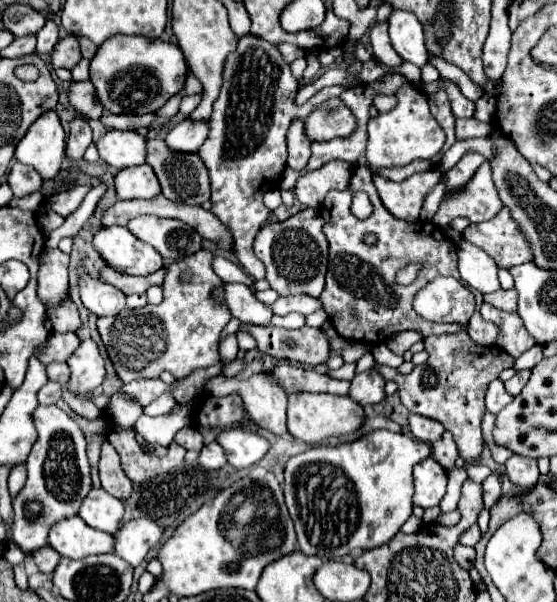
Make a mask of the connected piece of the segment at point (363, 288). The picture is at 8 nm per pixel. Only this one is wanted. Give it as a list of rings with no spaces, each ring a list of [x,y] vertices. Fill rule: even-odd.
[[[367,167],[355,169],[355,173],[351,177],[351,187],[347,191],[329,191],[327,193],[325,203],[321,207],[321,217],[325,219],[323,233],[327,235],[327,241],[329,241],[329,271],[327,271],[327,283],[325,283],[325,289],[319,297],[319,301],[323,303],[323,309],[327,311],[333,327],[337,329],[337,333],[341,337],[345,335],[345,337],[361,339],[361,341],[379,343],[379,341],[387,339],[389,335],[399,333],[399,331],[407,331],[407,329],[421,331],[423,337],[441,335],[441,333],[459,333],[461,331],[461,325],[457,325],[457,323],[433,323],[433,321],[427,321],[421,315],[417,315],[415,309],[413,309],[413,297],[417,295],[417,291],[423,289],[429,281],[433,281],[437,275],[449,275],[449,277],[455,277],[455,279],[461,281],[459,271],[457,271],[457,247],[451,241],[447,241],[445,231],[441,227],[437,227],[433,223],[423,223],[423,221],[417,221],[417,225],[397,221],[397,217],[393,217],[383,207],[379,195],[377,195],[377,189],[373,185],[373,173]],[[353,191],[365,191],[371,197],[373,213],[365,221],[355,219],[349,213]],[[367,233],[375,235],[377,243],[367,245],[365,243]],[[409,263],[421,265],[421,271],[417,273],[417,279],[415,279],[415,287],[397,287],[397,273]]]

